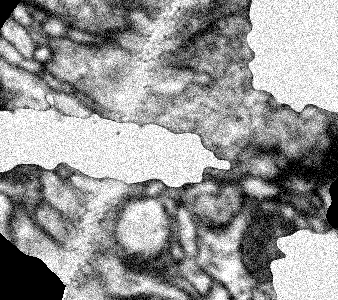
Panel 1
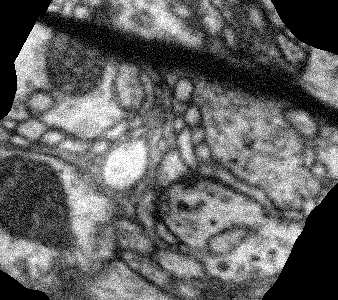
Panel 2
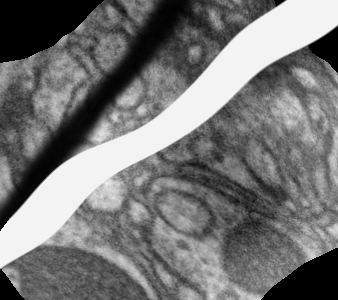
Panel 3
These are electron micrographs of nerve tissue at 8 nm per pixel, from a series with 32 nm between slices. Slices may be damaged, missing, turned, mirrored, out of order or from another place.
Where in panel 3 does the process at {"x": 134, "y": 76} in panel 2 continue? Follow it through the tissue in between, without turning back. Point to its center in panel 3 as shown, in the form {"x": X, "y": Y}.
{"x": 185, "y": 214}

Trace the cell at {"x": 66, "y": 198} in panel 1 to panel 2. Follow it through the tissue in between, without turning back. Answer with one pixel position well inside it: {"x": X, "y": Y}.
{"x": 176, "y": 264}

